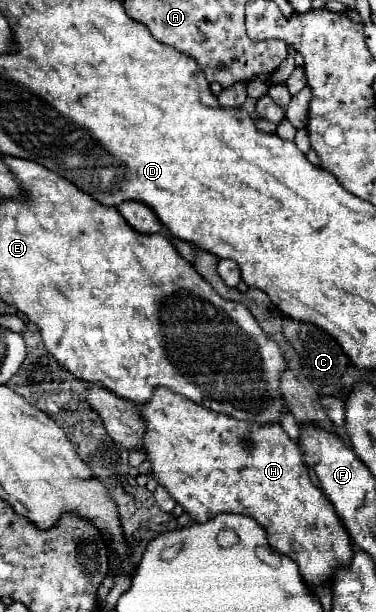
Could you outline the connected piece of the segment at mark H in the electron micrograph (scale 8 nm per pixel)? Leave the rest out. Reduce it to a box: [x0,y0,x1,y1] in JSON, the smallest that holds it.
[137,388,353,588]

